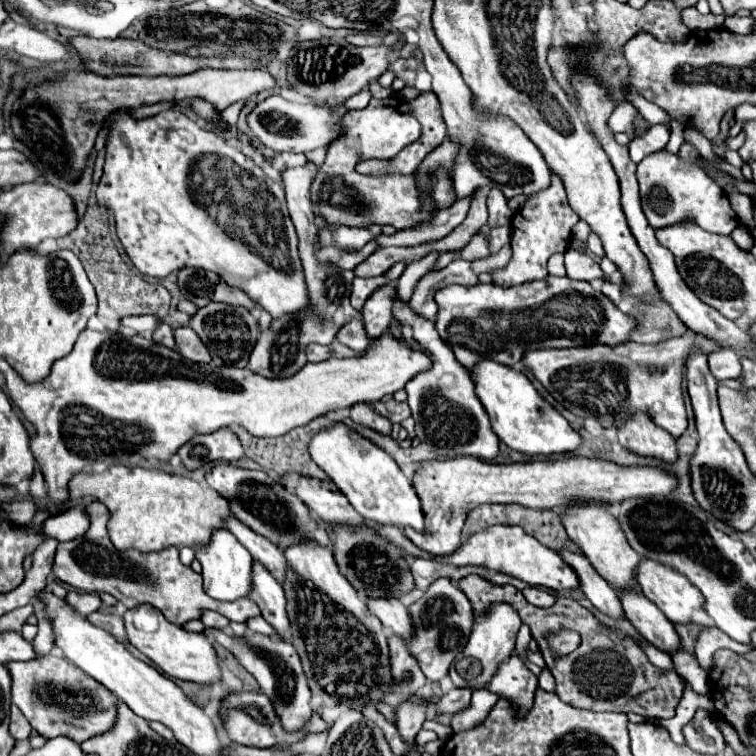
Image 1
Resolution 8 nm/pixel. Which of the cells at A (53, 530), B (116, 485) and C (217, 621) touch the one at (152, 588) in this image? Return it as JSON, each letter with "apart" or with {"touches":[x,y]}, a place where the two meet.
{"A":{"touches":[87,528]},"B":{"touches":[128,547]},"C":{"touches":[216,612]}}

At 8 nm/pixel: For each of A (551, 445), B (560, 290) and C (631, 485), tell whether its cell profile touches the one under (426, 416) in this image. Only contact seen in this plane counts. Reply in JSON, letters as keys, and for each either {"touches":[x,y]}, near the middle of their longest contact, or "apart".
{"A":{"touches":[483,406]},"B":{"touches":[449,348]},"C":{"touches":[463,456]}}

